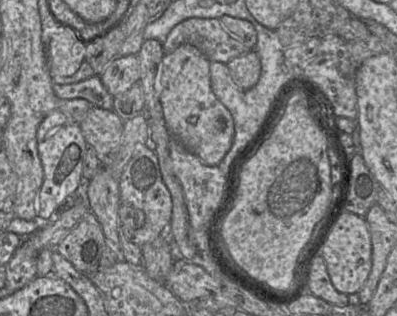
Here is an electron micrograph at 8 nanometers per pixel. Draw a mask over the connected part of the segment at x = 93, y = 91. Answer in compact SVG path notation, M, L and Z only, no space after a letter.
M98 76L66 85L54 84L54 93L61 99L84 99L105 110L113 110L114 96L103 85Z

